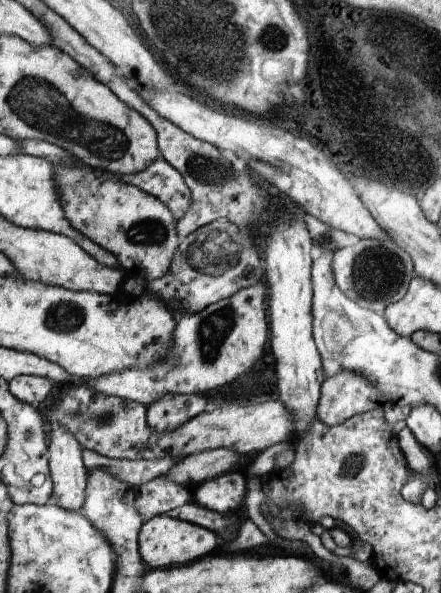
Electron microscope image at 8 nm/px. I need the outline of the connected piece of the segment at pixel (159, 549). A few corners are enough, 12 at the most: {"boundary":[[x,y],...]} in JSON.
{"boundary":[[164,514],[141,527],[147,568],[212,554],[211,530]]}

